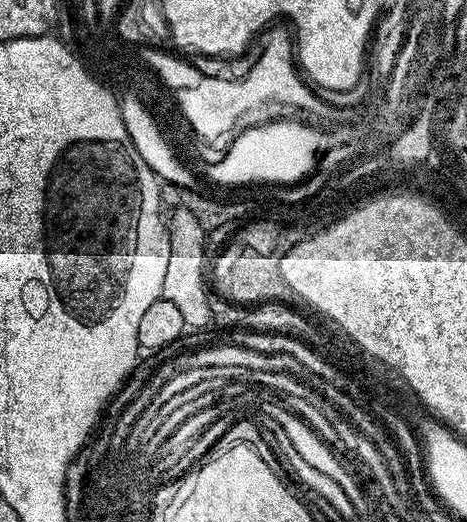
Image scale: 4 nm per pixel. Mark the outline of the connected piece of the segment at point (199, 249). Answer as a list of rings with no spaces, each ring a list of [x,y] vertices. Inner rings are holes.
[[[183,207],[173,208],[168,215],[170,232],[170,252],[168,253],[168,269],[164,272],[164,289],[162,298],[172,301],[176,310],[184,317],[187,328],[206,327],[212,322],[208,309],[208,287],[202,284],[202,274],[208,271],[206,239],[208,233],[200,227],[200,221],[188,213]]]

